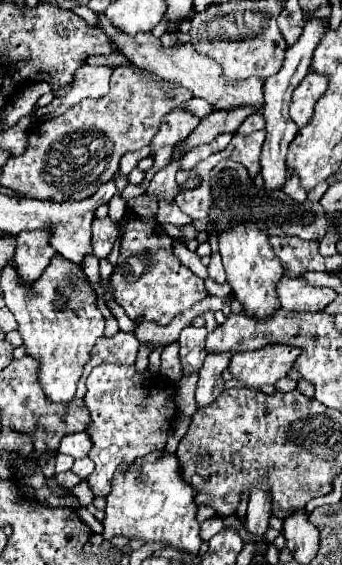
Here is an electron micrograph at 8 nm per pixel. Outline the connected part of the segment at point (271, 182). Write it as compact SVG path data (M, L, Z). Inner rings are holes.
M312 18L306 22L304 32L300 34L300 38L288 46L286 50L286 60L282 70L274 76L274 78L266 78L264 80L264 110L262 116L266 120L266 140L262 146L262 156L260 156L260 164L262 164L262 176L264 176L264 186L266 188L282 188L284 180L286 180L286 170L284 170L284 160L286 160L286 150L290 140L294 140L294 134L298 132L296 122L290 118L288 114L288 104L292 98L294 88L300 84L300 80L308 74L310 70L310 62L312 62L312 54L320 42L320 38L324 38L326 34L326 18Z

